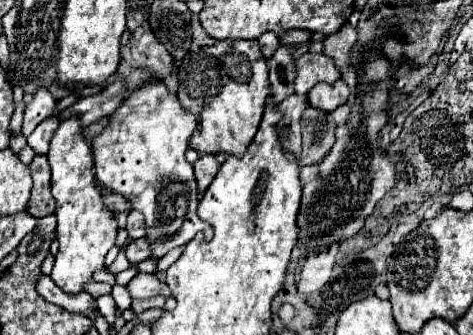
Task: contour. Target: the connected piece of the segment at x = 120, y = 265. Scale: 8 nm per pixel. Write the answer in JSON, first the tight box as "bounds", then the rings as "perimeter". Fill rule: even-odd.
{"bounds":[107,238,133,275],"perimeter":[[[128,238],[128,241],[122,247],[120,247],[121,249],[119,251],[117,258],[112,263],[112,265],[110,265],[110,267],[107,268],[110,273],[116,275],[126,270],[131,265],[128,259],[126,259],[126,256],[124,253],[124,247],[126,247],[126,245],[128,245],[128,243],[130,243],[130,241],[132,240],[133,240],[132,238]]]}

